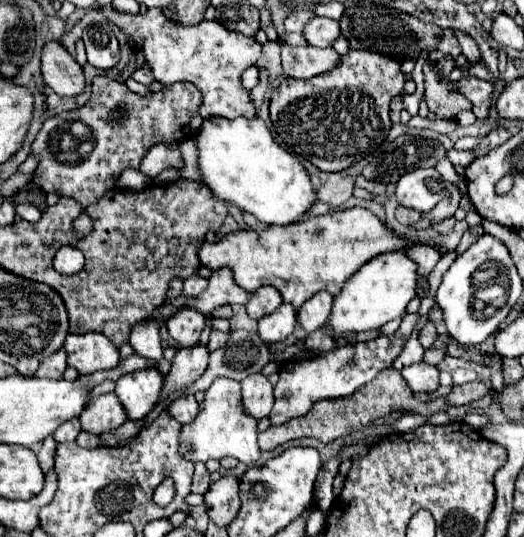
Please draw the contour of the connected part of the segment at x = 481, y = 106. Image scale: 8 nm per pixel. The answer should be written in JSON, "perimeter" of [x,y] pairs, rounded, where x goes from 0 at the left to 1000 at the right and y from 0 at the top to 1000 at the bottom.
{"perimeter":[[[891,142],[891,145],[880,145],[868,153],[872,168],[891,179],[903,194],[903,212],[910,220],[929,220],[929,209],[933,209],[933,179],[941,171],[941,156],[937,153],[926,153],[926,149],[914,149],[914,145],[903,145],[903,142]]]}

